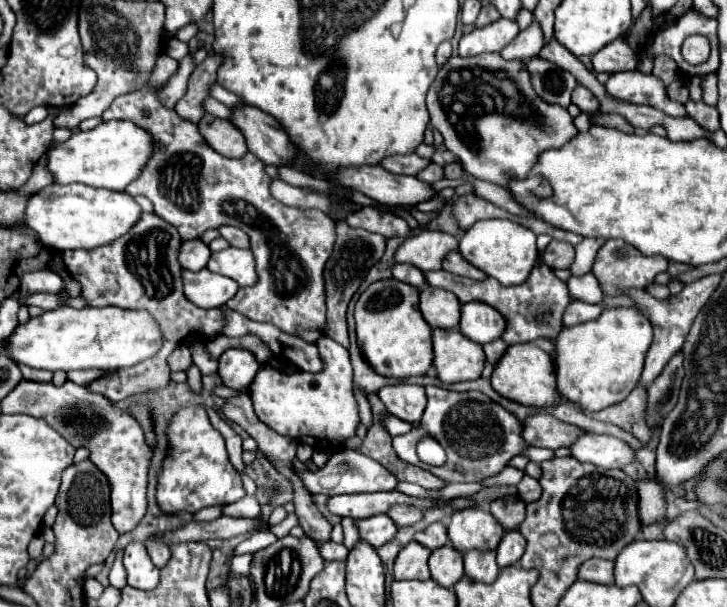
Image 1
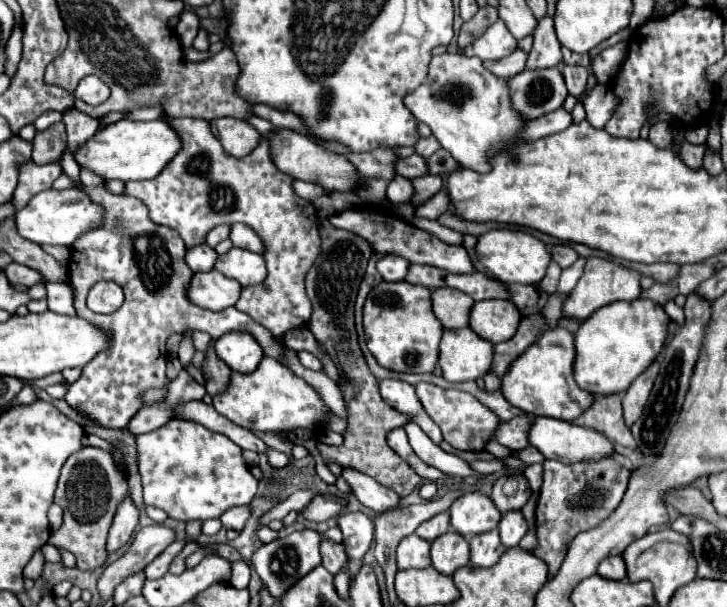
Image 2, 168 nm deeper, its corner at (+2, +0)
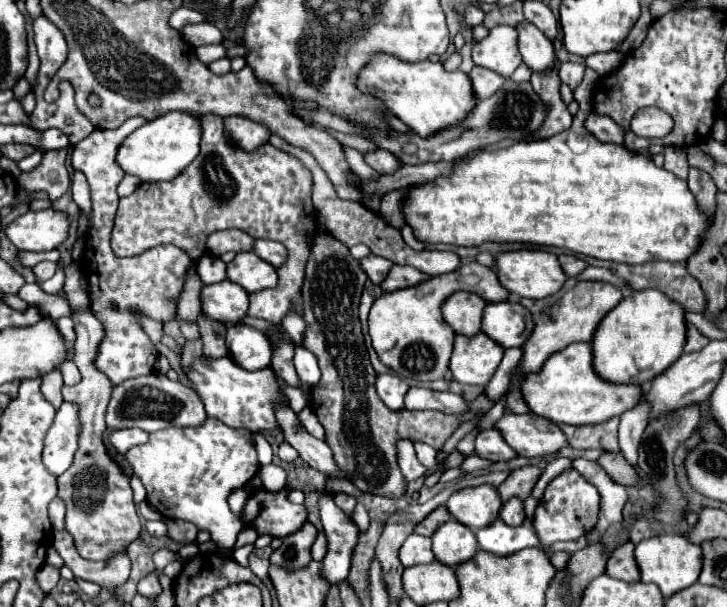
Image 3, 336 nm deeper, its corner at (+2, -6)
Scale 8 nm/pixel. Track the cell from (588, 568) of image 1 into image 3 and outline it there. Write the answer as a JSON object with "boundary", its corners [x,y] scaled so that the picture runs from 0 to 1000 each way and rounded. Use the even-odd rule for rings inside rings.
{"boundary":[[[862,895],[862,898],[854,898],[849,908],[843,908],[840,921],[835,924],[832,944],[843,954],[854,954],[854,957],[862,957],[862,960],[879,957],[879,934],[873,928],[871,904],[873,904],[873,898]]]}

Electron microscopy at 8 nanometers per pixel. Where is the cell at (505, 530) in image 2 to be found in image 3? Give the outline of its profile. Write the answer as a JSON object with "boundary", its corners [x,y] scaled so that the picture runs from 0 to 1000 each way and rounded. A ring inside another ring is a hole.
{"boundary":[[[700,822],[692,835],[686,852],[700,865],[700,868],[714,868],[722,858],[722,845],[719,845],[719,825],[717,822]]]}

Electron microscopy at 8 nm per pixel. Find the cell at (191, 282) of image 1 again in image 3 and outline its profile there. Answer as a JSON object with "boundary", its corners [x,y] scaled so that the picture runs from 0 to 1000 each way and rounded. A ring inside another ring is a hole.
{"boundary":[[[309,460],[304,466],[279,470],[276,502],[279,516],[290,526],[304,532],[326,532],[340,516],[343,493],[334,473]]]}

